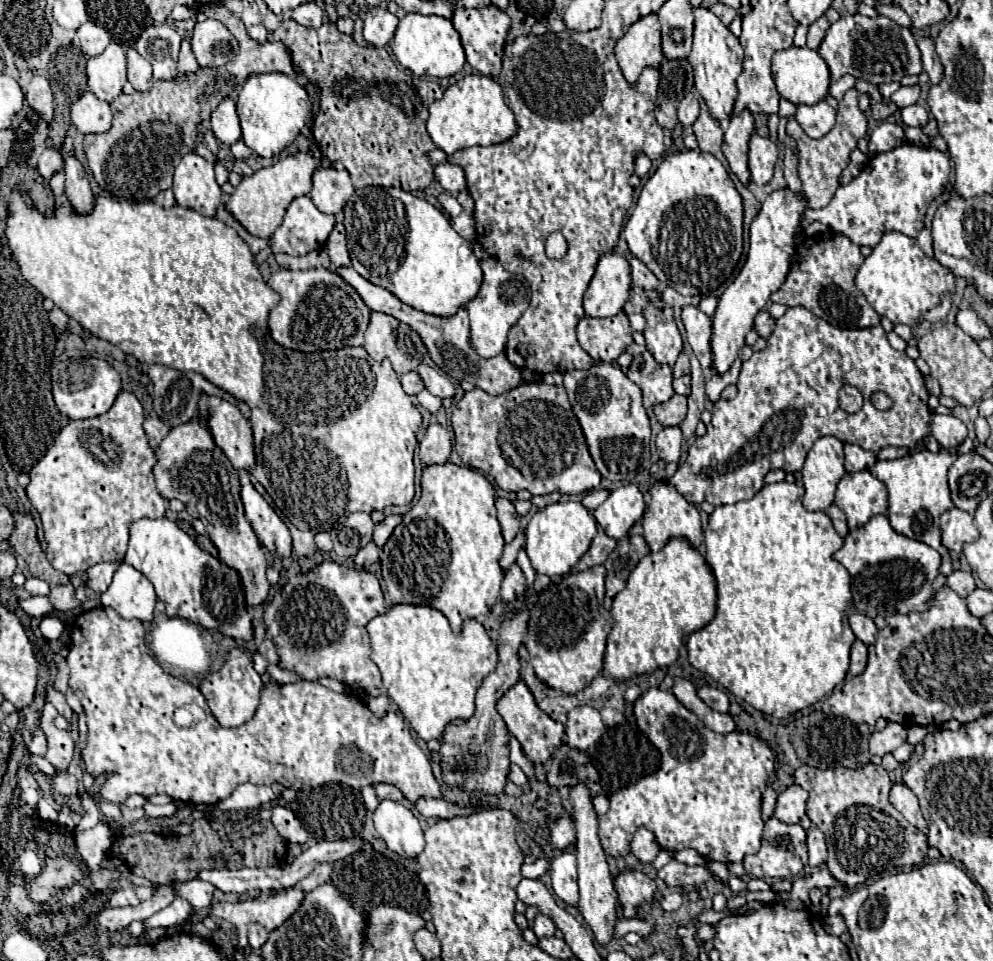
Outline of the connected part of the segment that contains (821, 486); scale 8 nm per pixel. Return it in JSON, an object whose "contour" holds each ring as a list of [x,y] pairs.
{"contour":[[[820,437],[802,467],[802,481],[806,487],[802,499],[804,507],[808,511],[826,511],[834,503],[836,485],[844,475],[842,441],[836,437]]]}

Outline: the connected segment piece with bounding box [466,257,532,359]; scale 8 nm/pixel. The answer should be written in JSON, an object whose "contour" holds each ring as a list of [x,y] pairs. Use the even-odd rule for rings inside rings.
{"contour":[[[488,259],[482,265],[484,271],[484,283],[480,287],[480,295],[476,295],[476,299],[472,299],[472,303],[468,303],[468,315],[470,315],[470,339],[472,345],[476,347],[476,353],[484,359],[504,353],[506,341],[508,341],[508,331],[512,325],[516,325],[516,321],[520,319],[520,315],[526,311],[528,303],[530,303],[530,283],[526,281],[524,275],[518,273],[510,273],[498,259]]]}

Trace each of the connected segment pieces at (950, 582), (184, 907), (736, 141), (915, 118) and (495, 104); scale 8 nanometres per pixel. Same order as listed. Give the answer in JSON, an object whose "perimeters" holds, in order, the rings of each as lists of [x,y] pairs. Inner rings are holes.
{"perimeters":[[[[952,571],[948,577],[946,577],[946,585],[956,591],[960,597],[968,597],[976,585],[974,585],[974,577],[972,573],[966,573],[966,571]]],[[[178,897],[172,905],[168,905],[164,911],[158,911],[156,915],[148,917],[144,921],[146,925],[146,931],[148,929],[156,929],[156,927],[170,927],[170,925],[176,925],[176,923],[184,923],[190,915],[190,903],[182,897]]],[[[748,111],[734,115],[724,133],[722,153],[728,159],[732,173],[740,179],[742,185],[750,185],[750,169],[748,169],[748,141],[754,133],[754,117]]],[[[922,105],[904,107],[904,109],[900,109],[900,113],[902,113],[904,125],[910,125],[910,127],[924,127],[924,125],[928,123],[928,111],[926,111]]],[[[466,75],[458,83],[450,85],[444,91],[440,101],[430,105],[430,117],[426,121],[426,129],[438,149],[446,155],[454,155],[466,147],[474,145],[496,145],[508,141],[518,125],[512,109],[504,103],[504,91],[492,77],[486,75]]]]}

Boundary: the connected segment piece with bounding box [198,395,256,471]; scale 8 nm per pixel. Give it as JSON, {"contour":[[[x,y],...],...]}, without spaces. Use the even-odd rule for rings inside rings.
{"contour":[[[202,395],[198,411],[212,409],[208,419],[212,437],[216,445],[228,455],[236,471],[252,471],[256,467],[254,455],[254,437],[250,421],[240,413],[240,409],[220,397]]]}

